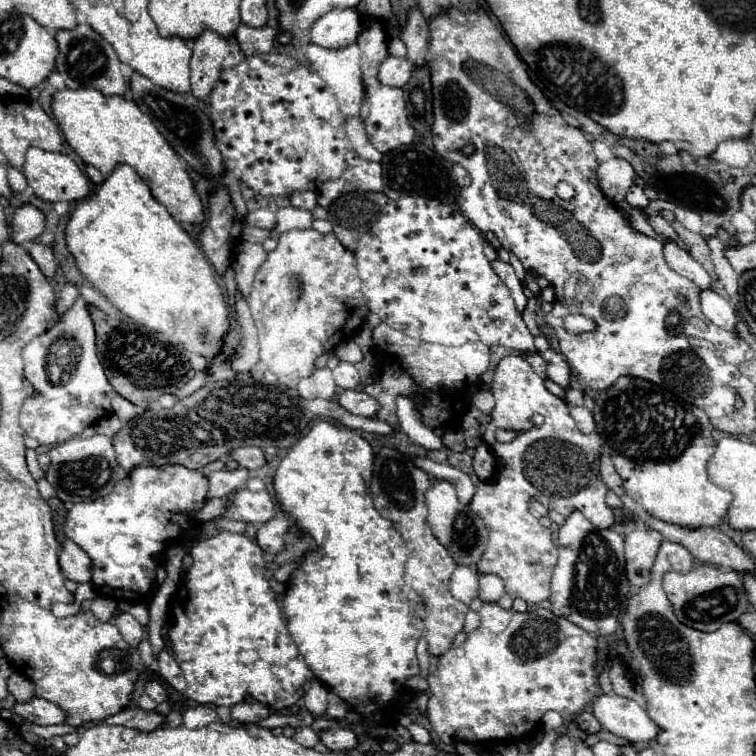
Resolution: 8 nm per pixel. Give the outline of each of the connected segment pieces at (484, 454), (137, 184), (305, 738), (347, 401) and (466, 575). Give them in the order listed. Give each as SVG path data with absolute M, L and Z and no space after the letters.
M482 443L477 449L473 457L473 469L480 480L490 480L492 472L494 472L494 466L496 466L496 458L490 450L490 446L486 443Z
M128 164L116 166L116 170L96 186L86 200L76 204L66 226L66 246L84 278L122 314L148 330L166 334L172 344L180 344L184 350L200 354L206 360L220 354L224 336L230 330L230 310L220 286L216 284L216 272L196 242L152 196L148 184Z
M296 728L294 740L300 742L302 746L306 746L306 748L314 748L314 744L316 744L320 738L318 738L318 734L316 734L312 728Z
M344 390L340 394L340 406L356 416L376 416L380 410L378 400L362 390Z
M456 566L450 576L450 592L464 604L478 596L478 570L474 566Z

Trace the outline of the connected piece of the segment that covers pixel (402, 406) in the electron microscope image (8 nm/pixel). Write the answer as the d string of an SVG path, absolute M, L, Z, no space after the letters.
M398 396L396 398L396 418L398 418L398 426L400 430L418 446L426 448L426 450L440 450L442 448L442 440L440 436L436 436L424 422L422 422L422 414L418 412L414 400L410 396Z

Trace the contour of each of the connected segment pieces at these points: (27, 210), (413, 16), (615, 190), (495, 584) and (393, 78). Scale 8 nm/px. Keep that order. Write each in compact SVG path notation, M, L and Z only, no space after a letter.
M22 204L14 210L12 240L16 244L24 244L24 242L34 240L42 234L44 224L46 224L46 216L42 210L38 210L32 204Z
M408 10L408 22L400 32L400 40L408 48L408 60L416 66L424 66L428 54L428 20L422 16L420 10Z
M612 158L598 166L598 184L614 204L626 198L626 192L634 184L634 168L624 158Z
M480 574L480 600L498 602L504 594L504 582L496 574Z
M388 56L380 66L378 80L386 86L404 86L410 80L410 76L412 76L412 64L406 58Z

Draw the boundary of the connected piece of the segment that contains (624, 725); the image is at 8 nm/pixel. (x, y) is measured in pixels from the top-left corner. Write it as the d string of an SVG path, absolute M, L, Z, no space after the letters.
M602 694L592 702L592 712L602 728L628 742L648 744L658 736L658 726L648 718L646 710L630 698Z

